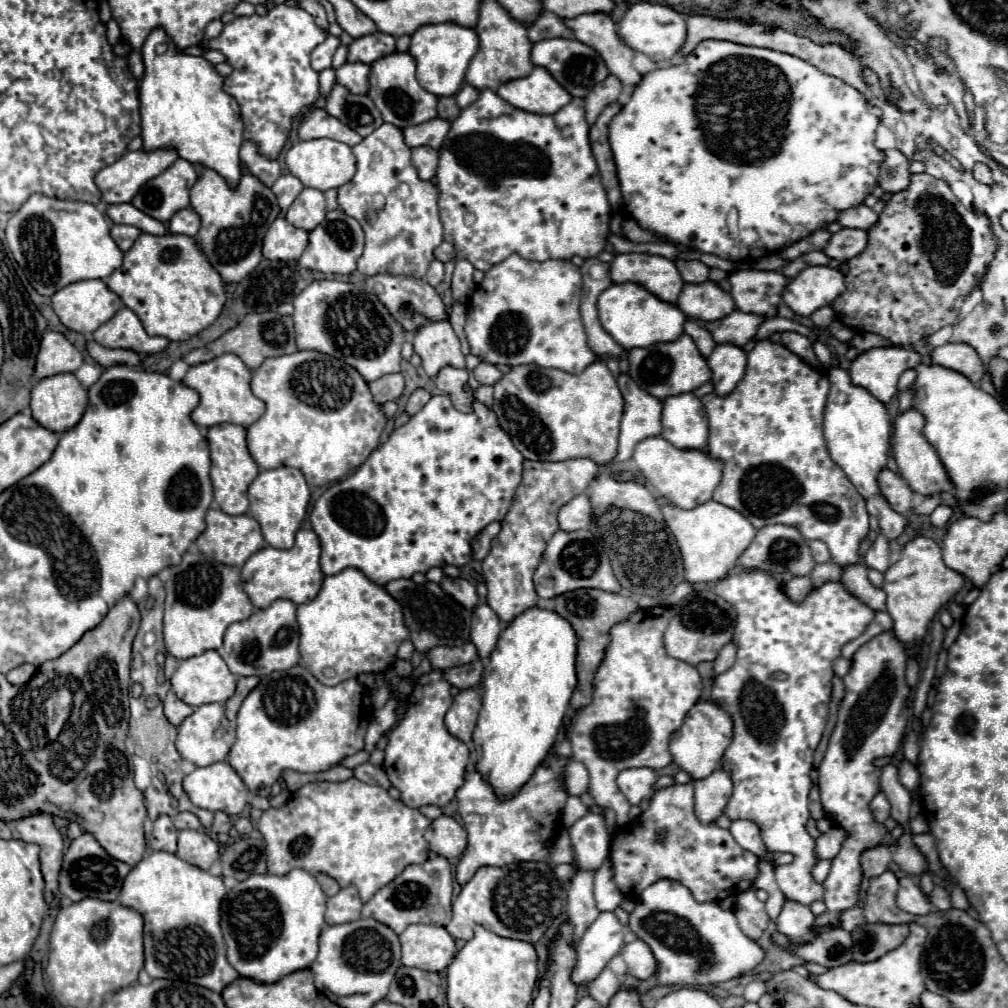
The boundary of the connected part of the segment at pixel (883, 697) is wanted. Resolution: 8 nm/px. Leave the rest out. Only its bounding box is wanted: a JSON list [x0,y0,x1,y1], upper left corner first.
[816,631,910,929]

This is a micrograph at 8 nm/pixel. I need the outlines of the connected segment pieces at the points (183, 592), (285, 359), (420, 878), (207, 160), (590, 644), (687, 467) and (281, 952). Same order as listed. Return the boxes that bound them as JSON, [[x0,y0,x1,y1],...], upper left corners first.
[[154,553,254,673],[246,351,388,487],[362,857,454,935],[140,27,242,187],[554,589,640,709],[632,437,724,509],[222,869,328,983]]

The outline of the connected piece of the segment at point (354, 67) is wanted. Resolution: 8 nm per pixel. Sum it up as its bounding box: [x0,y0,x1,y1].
[336,63,368,93]

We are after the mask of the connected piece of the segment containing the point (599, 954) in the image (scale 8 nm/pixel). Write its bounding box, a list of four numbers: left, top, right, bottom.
[572,913,624,985]

